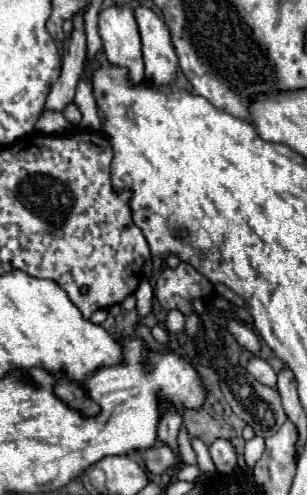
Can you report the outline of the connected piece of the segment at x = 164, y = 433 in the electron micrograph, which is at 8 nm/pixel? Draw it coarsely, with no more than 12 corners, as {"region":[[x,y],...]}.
{"region":[[165,411],[159,423],[159,443],[179,455],[179,411]]}

